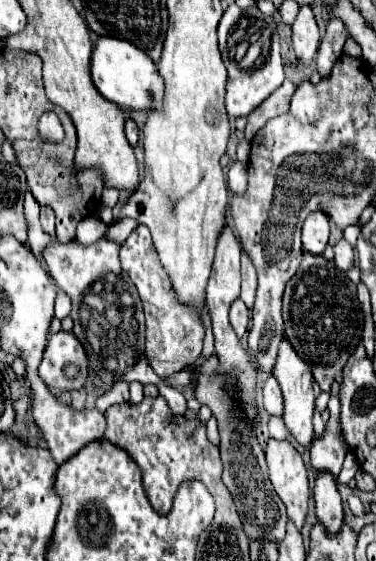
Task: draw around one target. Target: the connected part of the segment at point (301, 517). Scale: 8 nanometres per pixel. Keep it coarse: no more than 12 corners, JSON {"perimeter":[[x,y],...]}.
{"perimeter":[[269,440],[269,480],[297,530],[307,518],[303,458],[287,440]]}

